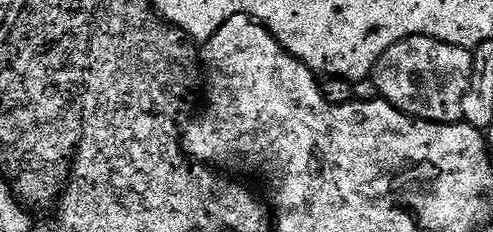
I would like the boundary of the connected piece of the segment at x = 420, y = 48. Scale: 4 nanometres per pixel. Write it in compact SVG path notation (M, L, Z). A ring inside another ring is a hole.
M409 36L396 46L384 50L376 62L372 78L381 99L417 120L431 120L437 124L457 124L462 120L464 94L468 94L474 73L474 53L431 36Z

